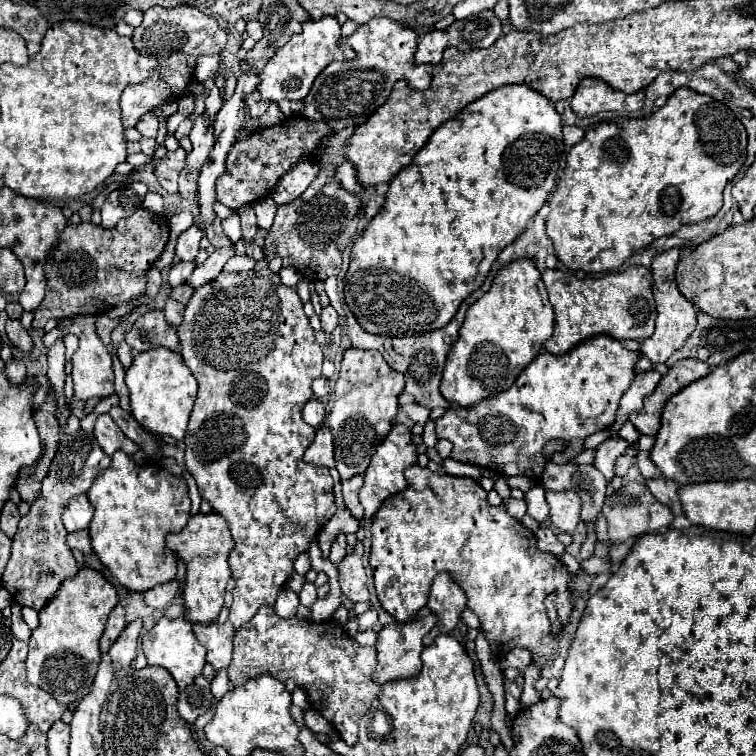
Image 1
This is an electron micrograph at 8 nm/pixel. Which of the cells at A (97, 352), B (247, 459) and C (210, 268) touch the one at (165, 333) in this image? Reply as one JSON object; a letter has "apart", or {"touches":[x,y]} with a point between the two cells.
{"A":"apart","B":{"touches":[178,338]},"C":"apart"}

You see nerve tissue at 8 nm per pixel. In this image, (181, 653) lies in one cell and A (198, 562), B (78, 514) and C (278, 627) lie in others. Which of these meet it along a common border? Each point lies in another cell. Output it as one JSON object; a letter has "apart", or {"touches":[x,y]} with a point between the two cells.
{"A":{"touches":[187,620]},"B":"apart","C":"apart"}

